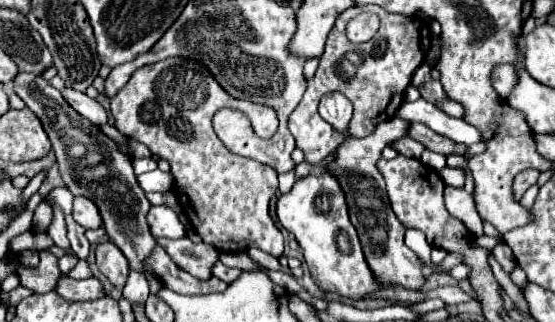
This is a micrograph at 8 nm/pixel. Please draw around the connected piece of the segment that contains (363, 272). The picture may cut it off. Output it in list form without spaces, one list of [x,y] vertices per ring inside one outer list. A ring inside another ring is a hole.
[[[323,172],[321,176],[305,176],[305,178],[299,178],[295,182],[295,186],[287,192],[287,194],[279,194],[277,198],[277,218],[281,222],[281,226],[285,230],[289,230],[301,250],[303,250],[303,256],[305,256],[305,262],[309,266],[309,272],[313,276],[313,280],[327,292],[339,292],[343,296],[349,296],[349,298],[357,298],[361,300],[367,292],[375,292],[379,288],[385,288],[385,286],[379,286],[377,280],[373,280],[373,272],[369,270],[367,262],[365,262],[365,256],[361,252],[361,244],[359,244],[359,238],[357,238],[357,232],[349,220],[349,210],[347,210],[347,204],[345,204],[345,194],[337,182],[337,178],[331,174],[331,172]],[[325,192],[325,196],[329,196],[329,208],[325,208],[325,214],[319,212],[315,208],[315,198]]]

